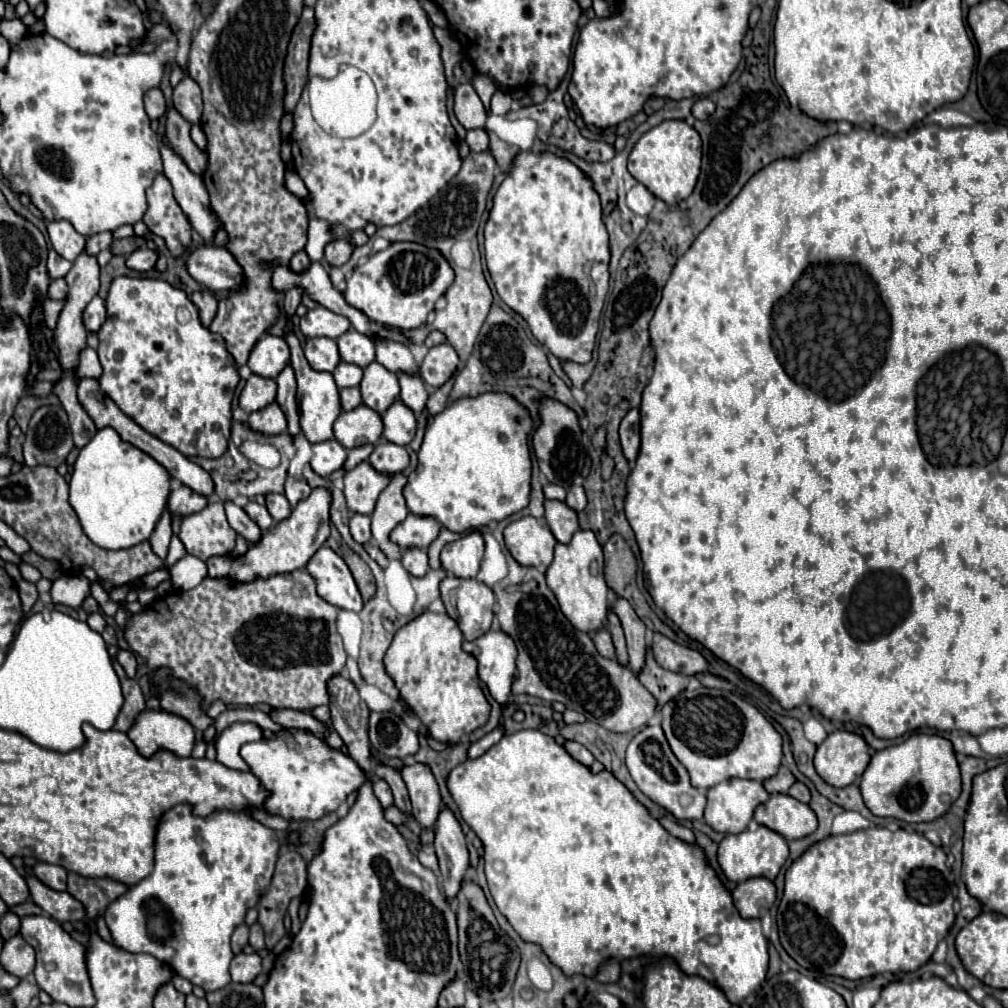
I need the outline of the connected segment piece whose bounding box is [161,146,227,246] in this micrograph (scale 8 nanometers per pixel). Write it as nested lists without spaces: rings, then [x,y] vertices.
[[[161,146],[161,160],[163,160],[163,174],[173,186],[175,200],[187,214],[193,230],[203,238],[207,244],[223,246],[227,242],[227,234],[219,230],[219,222],[211,218],[211,206],[207,202],[207,190],[203,190],[203,182],[199,176],[187,170],[181,158],[175,158],[169,146]]]

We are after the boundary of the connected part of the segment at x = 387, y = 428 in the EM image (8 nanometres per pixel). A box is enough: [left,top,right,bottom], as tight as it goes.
[383,400,415,446]

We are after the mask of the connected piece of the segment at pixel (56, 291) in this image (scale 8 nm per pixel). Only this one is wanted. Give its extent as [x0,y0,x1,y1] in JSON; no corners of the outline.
[51,278,67,300]

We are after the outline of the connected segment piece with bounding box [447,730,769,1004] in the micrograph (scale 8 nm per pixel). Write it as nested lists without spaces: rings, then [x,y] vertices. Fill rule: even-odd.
[[[519,730],[515,734],[505,734],[483,756],[475,760],[465,760],[463,764],[455,766],[447,776],[447,788],[455,804],[459,806],[461,818],[471,826],[471,830],[481,838],[485,846],[485,856],[483,856],[485,874],[495,906],[525,942],[541,944],[549,960],[555,962],[565,974],[595,976],[595,966],[599,966],[599,962],[603,962],[607,954],[615,954],[615,958],[631,958],[641,954],[651,954],[657,958],[671,956],[685,974],[695,974],[705,978],[709,984],[717,986],[731,1004],[739,1004],[743,998],[755,992],[757,986],[765,980],[769,968],[769,952],[767,952],[767,940],[761,930],[761,922],[743,920],[739,916],[737,908],[733,906],[729,890],[723,886],[723,882],[717,878],[713,868],[707,864],[705,852],[699,846],[691,846],[671,836],[655,818],[649,816],[649,812],[631,796],[631,792],[621,782],[615,782],[615,778],[611,778],[611,774],[607,774],[605,770],[593,774],[587,766],[573,760],[567,754],[567,750],[559,746],[551,736],[539,730]]]

